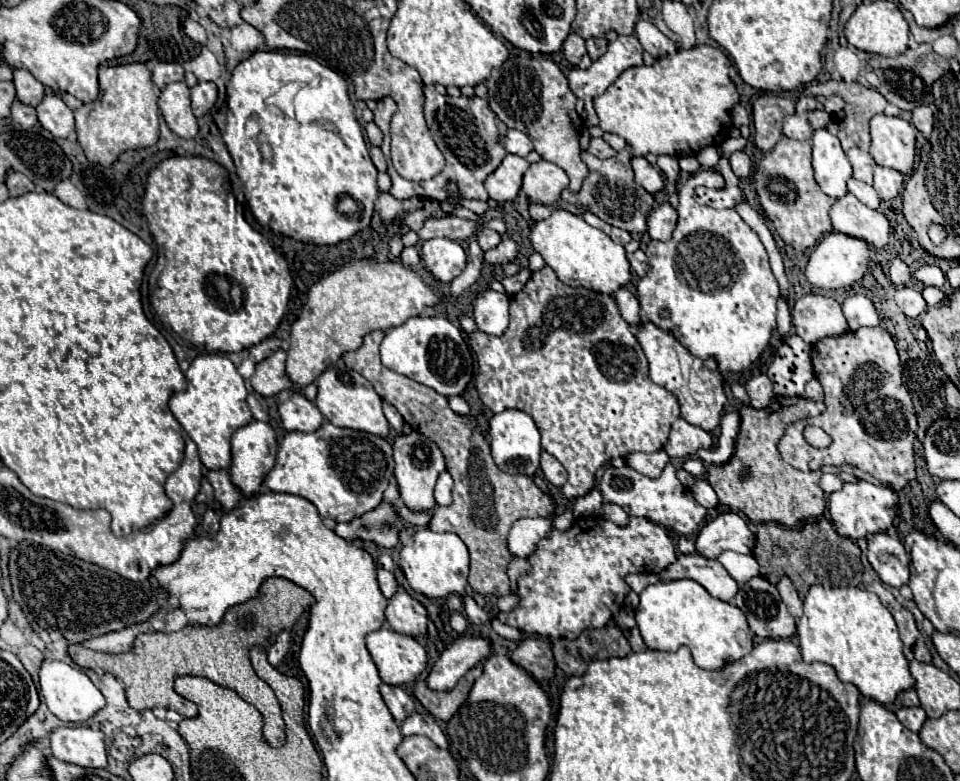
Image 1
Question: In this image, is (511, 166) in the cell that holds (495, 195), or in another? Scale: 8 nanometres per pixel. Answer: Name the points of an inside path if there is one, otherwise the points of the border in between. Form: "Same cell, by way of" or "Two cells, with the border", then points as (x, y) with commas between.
Same cell, by way of (509, 184)

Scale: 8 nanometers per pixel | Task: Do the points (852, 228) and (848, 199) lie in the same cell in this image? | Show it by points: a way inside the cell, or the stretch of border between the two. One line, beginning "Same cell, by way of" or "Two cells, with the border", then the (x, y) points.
Same cell, by way of (844, 207)

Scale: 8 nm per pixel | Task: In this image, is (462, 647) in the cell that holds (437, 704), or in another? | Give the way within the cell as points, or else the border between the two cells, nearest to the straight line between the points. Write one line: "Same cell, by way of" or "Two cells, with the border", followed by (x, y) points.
Two cells, with the border (423, 678), (426, 685), (432, 691), (439, 693), (448, 692), (470, 671)

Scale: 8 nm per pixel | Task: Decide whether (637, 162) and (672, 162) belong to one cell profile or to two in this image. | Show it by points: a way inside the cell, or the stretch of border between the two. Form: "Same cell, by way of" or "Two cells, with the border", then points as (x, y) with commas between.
Two cells, with the border (656, 165), (657, 168), (661, 169), (663, 176), (665, 176), (665, 180), (667, 181), (668, 187)

